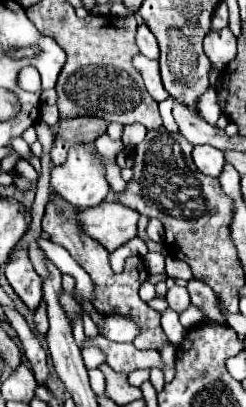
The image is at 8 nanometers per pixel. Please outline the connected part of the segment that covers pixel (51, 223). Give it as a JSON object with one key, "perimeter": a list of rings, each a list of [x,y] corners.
{"perimeter":[[[50,194],[50,200],[46,204],[46,214],[42,218],[42,228],[44,232],[50,234],[50,240],[54,244],[64,246],[70,256],[90,274],[92,282],[94,282],[94,292],[92,292],[92,304],[100,314],[122,314],[122,316],[130,316],[132,320],[136,320],[142,326],[142,334],[134,340],[134,346],[138,350],[162,350],[162,346],[168,342],[165,333],[161,327],[161,315],[155,310],[148,308],[146,302],[140,300],[138,296],[138,288],[140,284],[148,278],[144,260],[140,256],[132,256],[126,260],[124,272],[114,274],[110,268],[110,260],[108,260],[108,250],[104,250],[94,238],[88,238],[88,234],[84,234],[80,230],[80,222],[76,222],[76,214],[80,210],[76,210],[76,206],[68,206],[68,202],[64,202],[64,198],[60,198],[58,194]]]}

